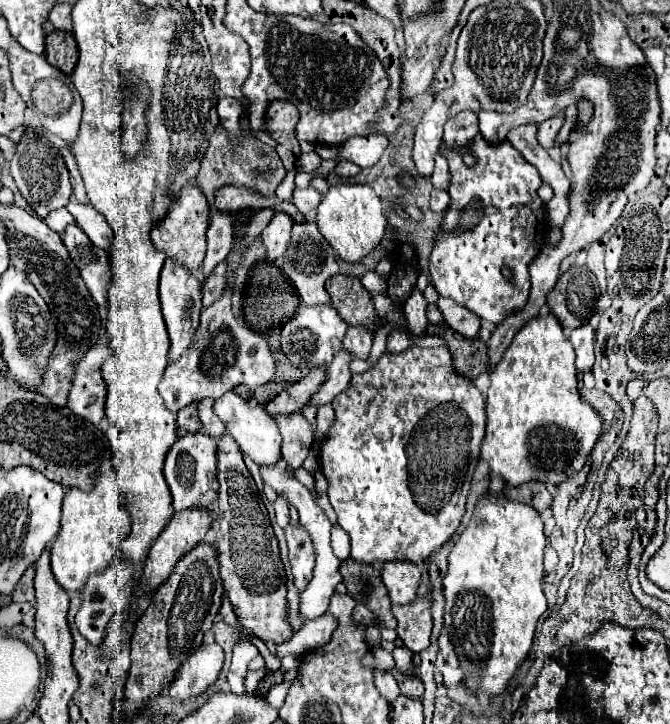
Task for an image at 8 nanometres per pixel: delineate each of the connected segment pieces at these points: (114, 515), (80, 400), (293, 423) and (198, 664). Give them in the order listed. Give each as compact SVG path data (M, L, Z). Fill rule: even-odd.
M104 462L92 478L94 488L90 492L68 488L62 506L62 526L50 546L54 578L68 592L82 590L90 574L106 570L130 528L130 516L124 508L124 492L120 492L116 468L112 468L112 462Z
M98 342L90 348L84 358L76 364L76 376L72 382L72 390L68 394L68 408L76 412L76 416L88 420L90 424L98 424L104 418L106 410L106 384L100 376L100 368L110 356L110 348L104 342Z
M302 410L296 414L286 414L286 416L276 416L276 426L282 434L282 458L286 464L296 470L302 466L304 458L308 456L308 450L314 442L312 426L304 418Z
M204 644L198 652L194 652L178 670L176 682L170 684L168 694L186 702L194 696L204 694L218 678L224 664L224 650L218 644Z

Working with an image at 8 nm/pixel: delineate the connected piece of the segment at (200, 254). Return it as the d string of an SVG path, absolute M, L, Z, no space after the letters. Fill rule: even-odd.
M188 184L182 188L180 196L172 202L168 216L160 222L158 228L152 230L150 236L152 236L156 250L160 250L168 258L184 264L184 268L188 268L190 272L196 272L204 260L204 254L206 254L208 220L210 220L210 208L208 208L206 196L194 184Z

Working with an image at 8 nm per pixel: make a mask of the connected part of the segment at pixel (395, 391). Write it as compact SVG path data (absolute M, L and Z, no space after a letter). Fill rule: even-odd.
M412 346L400 354L382 354L378 364L364 374L352 374L352 380L344 392L332 400L332 406L336 410L336 422L330 428L328 440L322 442L322 472L330 482L328 496L330 504L334 506L338 514L338 524L340 528L350 536L350 546L352 546L352 558L354 560L364 560L364 562L388 562L388 560L408 560L414 564L422 564L424 558L428 558L434 550L438 550L444 542L452 538L452 534L458 530L460 520L464 516L464 504L466 504L466 472L468 472L468 462L470 462L470 450L478 448L482 438L484 438L484 424L486 424L486 400L480 394L480 390L466 378L458 376L452 368L452 358L446 346L438 348L418 348Z

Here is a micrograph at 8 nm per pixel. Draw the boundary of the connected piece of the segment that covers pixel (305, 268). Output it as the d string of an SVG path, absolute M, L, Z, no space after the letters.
M306 220L304 224L298 224L298 222L294 224L292 244L284 254L282 272L294 282L304 304L316 306L316 304L328 304L330 302L330 296L328 296L324 284L328 278L338 274L338 264L336 264L336 256L334 256L330 244L324 240L324 236L320 234L314 220Z

